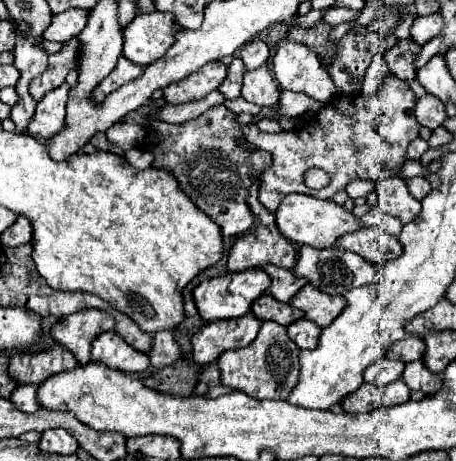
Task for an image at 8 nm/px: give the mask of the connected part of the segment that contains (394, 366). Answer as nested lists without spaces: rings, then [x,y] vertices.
[[[382,357],[382,359],[374,361],[374,363],[364,371],[364,379],[366,379],[368,383],[386,387],[388,383],[400,379],[400,377],[402,377],[402,371],[404,371],[404,361],[396,361],[396,359]]]

